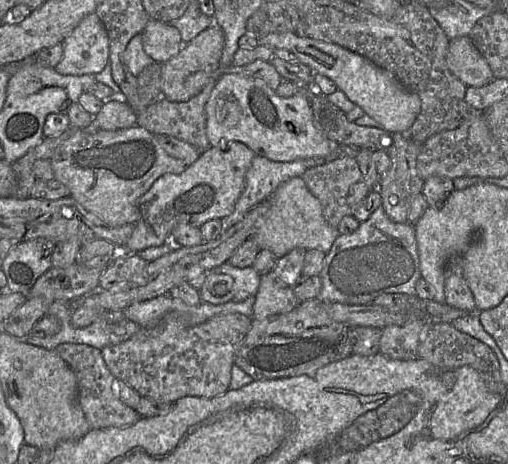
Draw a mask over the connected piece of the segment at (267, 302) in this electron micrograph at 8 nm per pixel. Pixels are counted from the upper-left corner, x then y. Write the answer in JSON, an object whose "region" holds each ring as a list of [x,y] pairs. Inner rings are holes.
{"region":[[[272,271],[261,275],[260,285],[254,298],[251,317],[253,320],[290,312],[300,304],[292,287],[282,283]]]}

